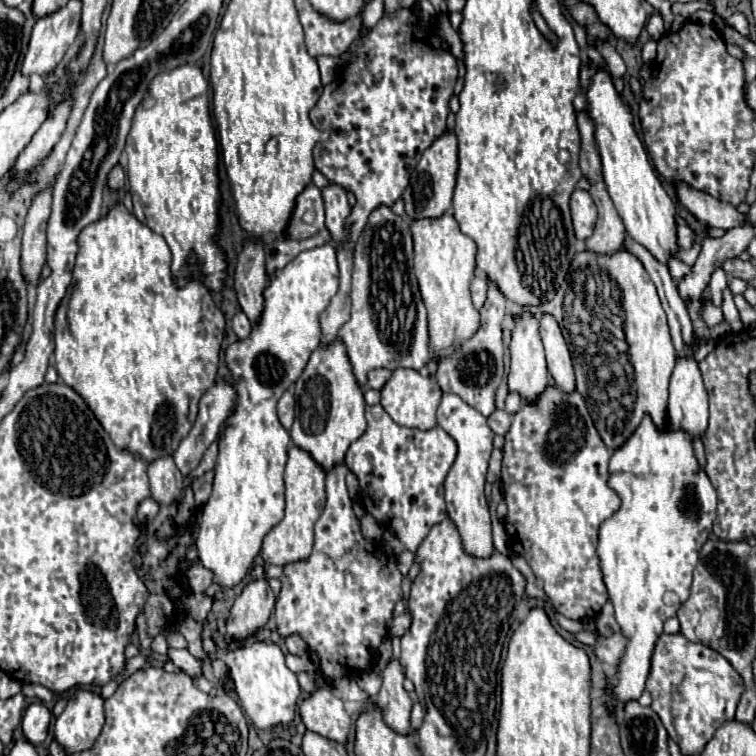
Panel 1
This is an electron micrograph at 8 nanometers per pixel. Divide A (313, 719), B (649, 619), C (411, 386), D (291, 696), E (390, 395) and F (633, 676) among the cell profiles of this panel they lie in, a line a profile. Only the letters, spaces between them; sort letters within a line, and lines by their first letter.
A
B F
C E
D

